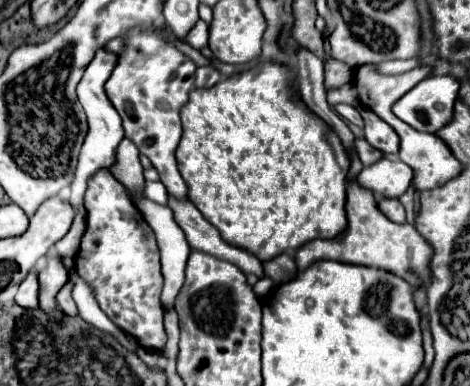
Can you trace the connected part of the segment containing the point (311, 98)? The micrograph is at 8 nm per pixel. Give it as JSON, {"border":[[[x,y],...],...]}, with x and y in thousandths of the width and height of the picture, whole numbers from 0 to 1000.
{"border":[[[651,124],[634,130],[630,212],[634,212],[634,233],[638,233],[647,269],[655,269],[664,280],[664,290],[672,290],[689,316],[698,316],[711,332],[711,342],[723,352],[723,363],[732,368],[736,389],[745,389],[745,378],[753,373],[753,347],[745,342],[736,316],[706,290],[706,280],[694,259],[694,233],[689,233],[685,155]]]}

